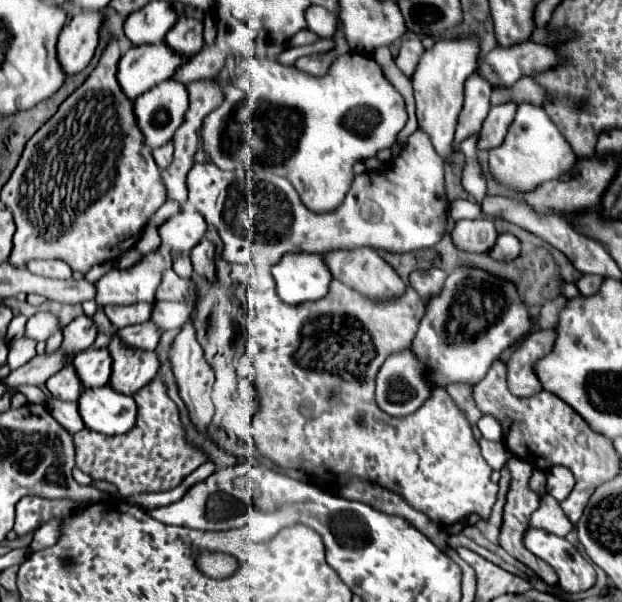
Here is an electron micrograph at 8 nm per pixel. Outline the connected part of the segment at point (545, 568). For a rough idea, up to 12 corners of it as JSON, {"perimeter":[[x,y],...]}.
{"perimeter":[[508,459],[510,489],[498,541],[548,585],[556,571],[522,545],[540,497],[528,487],[534,467]]}

